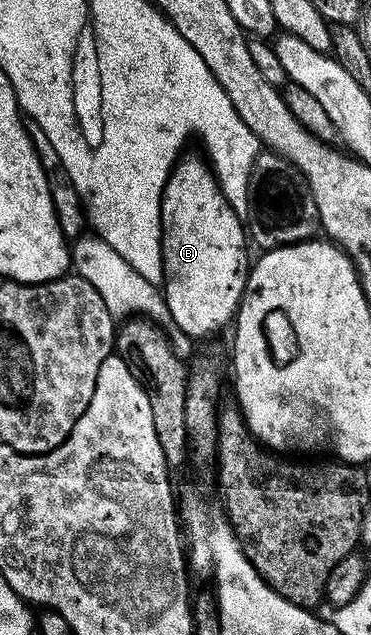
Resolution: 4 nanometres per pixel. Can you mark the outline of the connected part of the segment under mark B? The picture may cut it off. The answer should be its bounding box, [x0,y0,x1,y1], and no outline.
[161,156,250,340]

